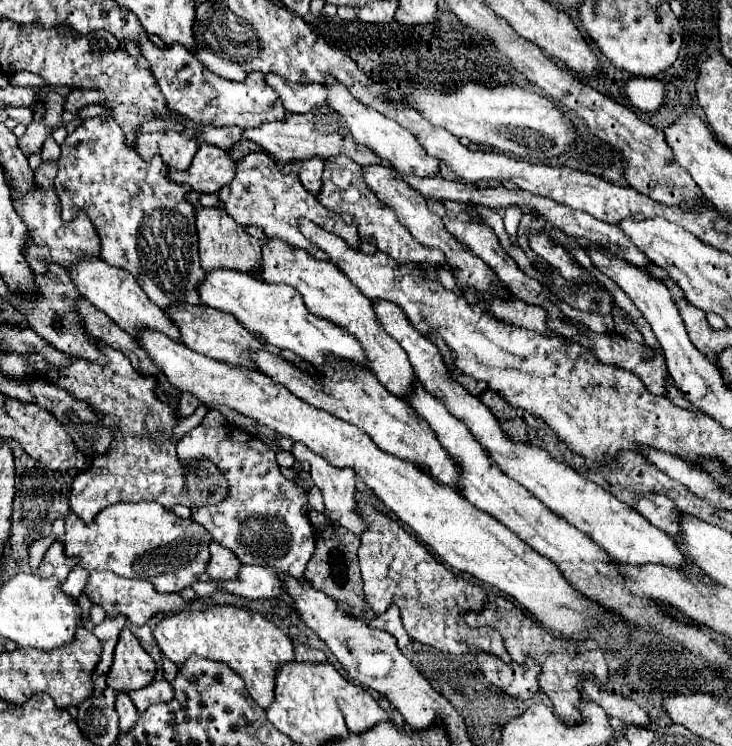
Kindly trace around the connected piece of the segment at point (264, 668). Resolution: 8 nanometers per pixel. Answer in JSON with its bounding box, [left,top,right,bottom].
[154,605,294,709]

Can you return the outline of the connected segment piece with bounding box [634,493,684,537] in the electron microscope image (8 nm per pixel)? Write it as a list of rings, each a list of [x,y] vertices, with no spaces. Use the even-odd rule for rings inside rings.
[[[644,495],[636,501],[634,509],[638,509],[654,527],[662,529],[670,537],[680,533],[680,515],[684,515],[668,497],[664,495]]]

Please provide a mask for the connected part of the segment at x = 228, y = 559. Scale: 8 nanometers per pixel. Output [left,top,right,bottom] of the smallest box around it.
[208,545,240,579]

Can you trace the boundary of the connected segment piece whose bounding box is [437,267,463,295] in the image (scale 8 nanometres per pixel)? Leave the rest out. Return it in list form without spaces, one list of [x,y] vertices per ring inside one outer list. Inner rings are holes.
[[[440,267],[437,271],[438,278],[442,285],[446,288],[450,288],[448,290],[455,291],[455,293],[463,294],[463,291],[457,286],[456,280],[454,279],[454,275],[451,271]]]

